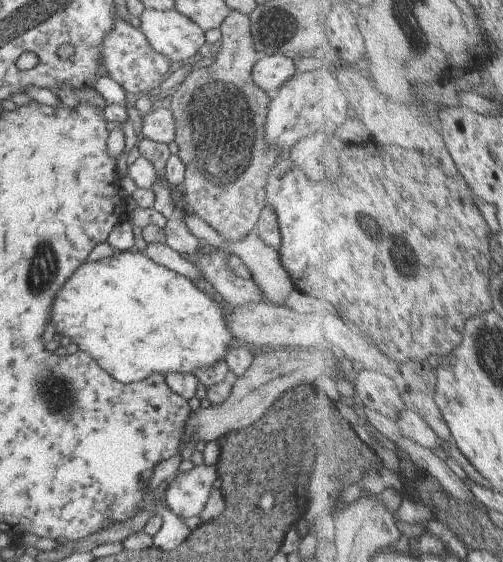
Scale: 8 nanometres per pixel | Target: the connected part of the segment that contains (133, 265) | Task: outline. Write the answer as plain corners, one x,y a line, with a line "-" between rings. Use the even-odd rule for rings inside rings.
135,248
126,252
115,252
108,258
102,258
102,260
96,260
96,262
85,262
76,272
72,272
72,276
66,278
66,282
62,284
60,292
56,292
56,296
53,298
54,304
50,304
50,320
48,324
54,326
56,332
64,334
70,338
70,342
80,350
80,352
86,353
106,374
114,376
114,380
118,382
134,382
148,377
150,373
164,374
167,372
175,373
192,373
199,368
206,367
217,363
218,359
225,360
225,352
228,351
228,343
233,338
231,332
225,326
223,320
223,313
221,312
220,302
212,292
206,290
205,287
198,286
198,284
192,283
186,277
182,277
180,274
173,272
161,266
155,264
152,260
149,260
143,252
138,252

